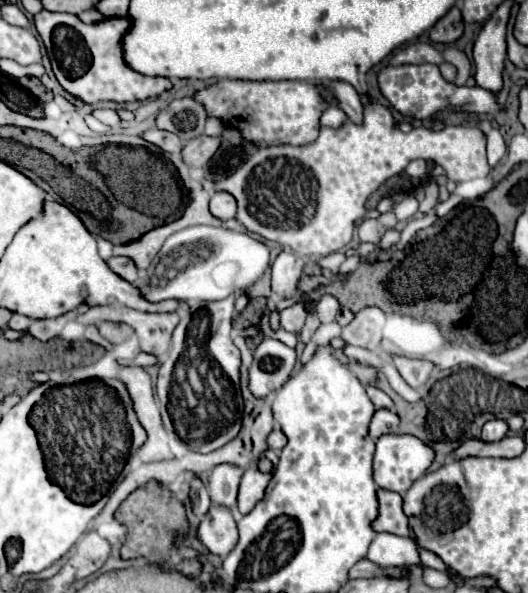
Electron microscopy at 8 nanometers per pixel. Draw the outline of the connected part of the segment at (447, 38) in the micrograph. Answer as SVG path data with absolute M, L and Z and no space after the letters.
M454 6L448 10L448 14L444 18L440 18L440 22L436 22L436 26L430 30L430 40L432 42L442 42L442 44L452 44L456 42L464 32L464 24L462 24L462 14L460 10Z

